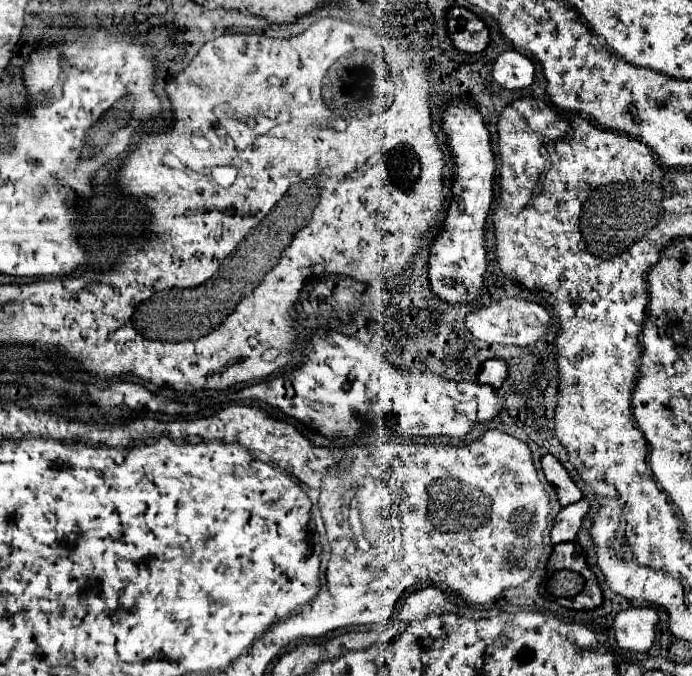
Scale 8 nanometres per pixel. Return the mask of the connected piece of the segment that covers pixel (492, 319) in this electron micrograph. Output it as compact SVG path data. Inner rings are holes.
M502 299L494 301L488 307L482 307L478 313L470 313L466 317L466 327L468 331L486 343L498 343L498 345L518 345L518 347L528 347L542 337L546 337L548 327L552 323L550 313L532 301L522 301L522 299Z

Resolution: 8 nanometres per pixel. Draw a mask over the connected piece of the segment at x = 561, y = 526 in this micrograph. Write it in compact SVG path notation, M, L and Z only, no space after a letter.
M586 499L572 503L568 507L562 507L562 511L558 513L558 517L554 521L552 543L556 545L556 543L574 541L584 525L584 517L588 515L588 511L590 511L590 503Z

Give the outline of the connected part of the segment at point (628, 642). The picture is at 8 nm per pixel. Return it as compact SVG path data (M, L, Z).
M638 607L620 611L614 619L614 635L622 649L648 651L656 643L660 615L654 607Z

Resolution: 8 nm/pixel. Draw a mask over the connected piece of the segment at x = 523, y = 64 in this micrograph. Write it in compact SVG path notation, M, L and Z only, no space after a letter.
M506 51L496 59L492 77L504 89L522 89L522 87L532 85L534 65L526 55L518 53L518 51Z

